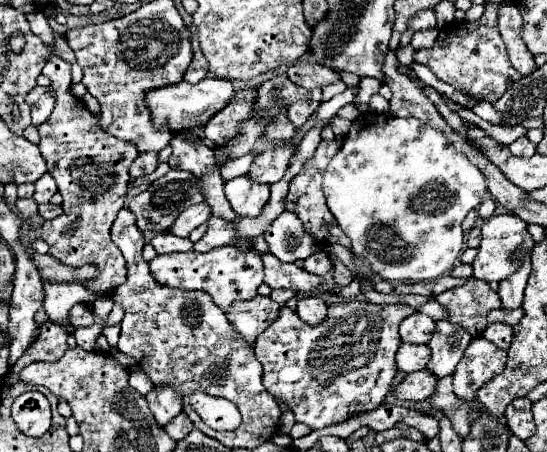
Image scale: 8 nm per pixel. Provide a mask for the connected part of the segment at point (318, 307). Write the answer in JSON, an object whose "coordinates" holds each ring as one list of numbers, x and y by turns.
{"coordinates":[[310,295,310,297,302,297,296,305,296,313,302,321,306,321,308,325,318,325,320,321,324,321,326,317,326,303,316,297,316,295]]}

